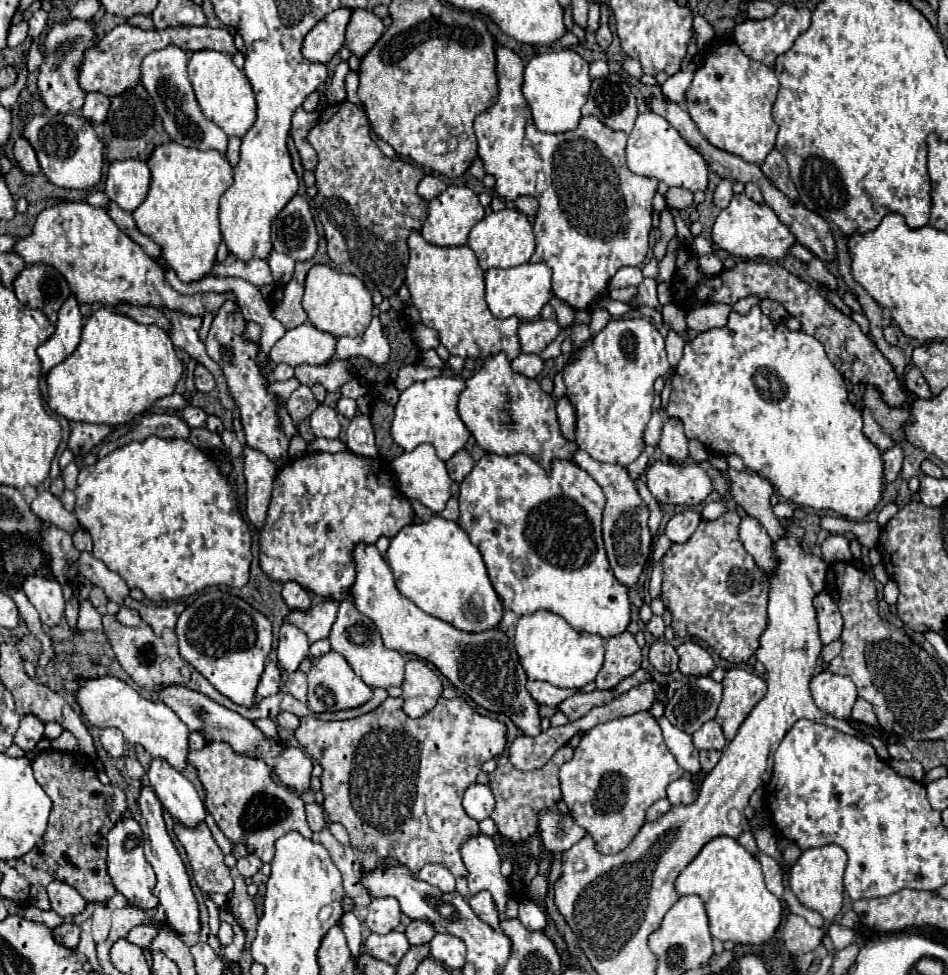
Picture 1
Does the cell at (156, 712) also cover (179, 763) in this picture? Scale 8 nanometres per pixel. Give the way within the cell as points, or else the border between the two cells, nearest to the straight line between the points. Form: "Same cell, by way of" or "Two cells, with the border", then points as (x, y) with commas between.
Same cell, by way of (170, 724)

